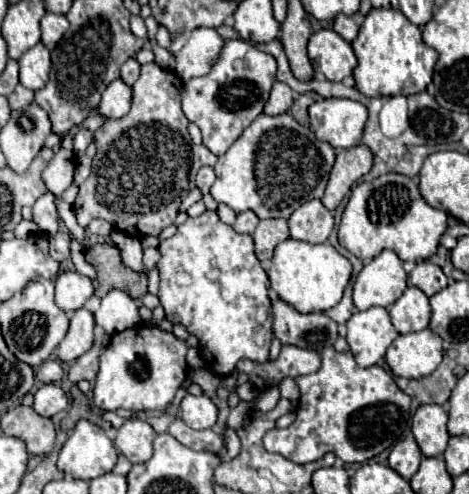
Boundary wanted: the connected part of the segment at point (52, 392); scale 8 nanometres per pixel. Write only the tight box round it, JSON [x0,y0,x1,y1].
[33,384,69,418]

